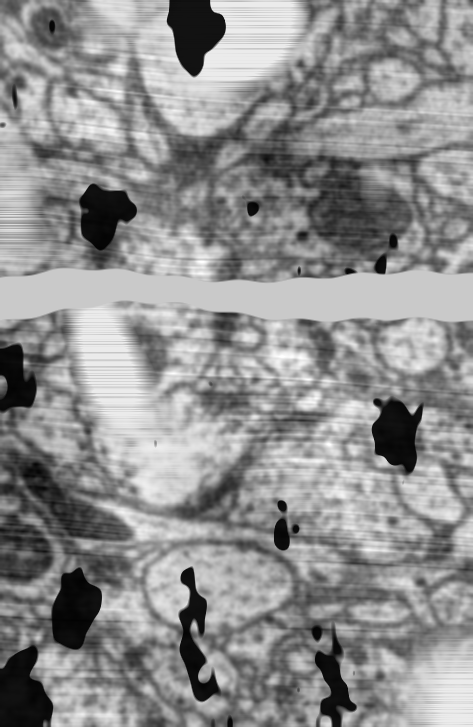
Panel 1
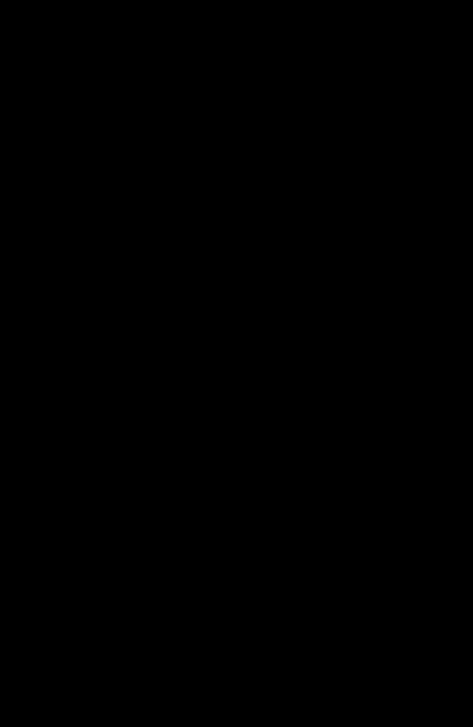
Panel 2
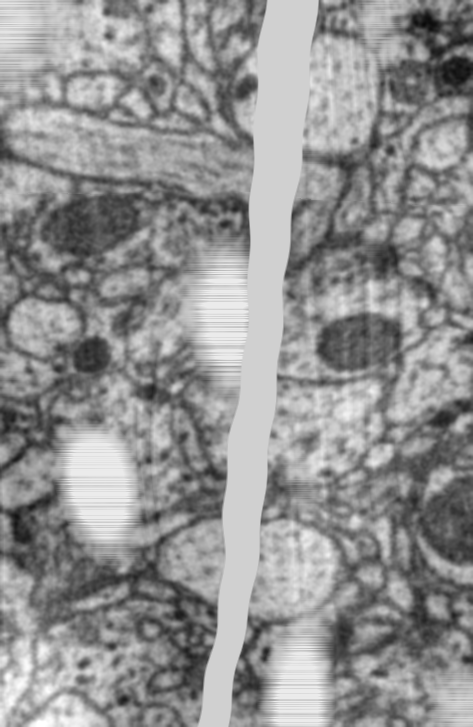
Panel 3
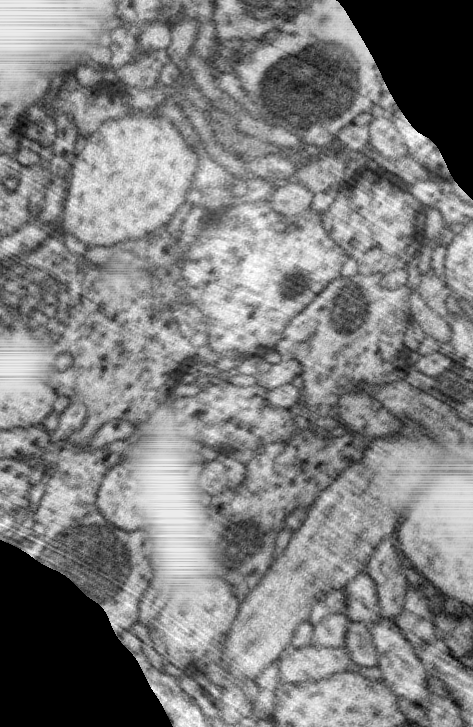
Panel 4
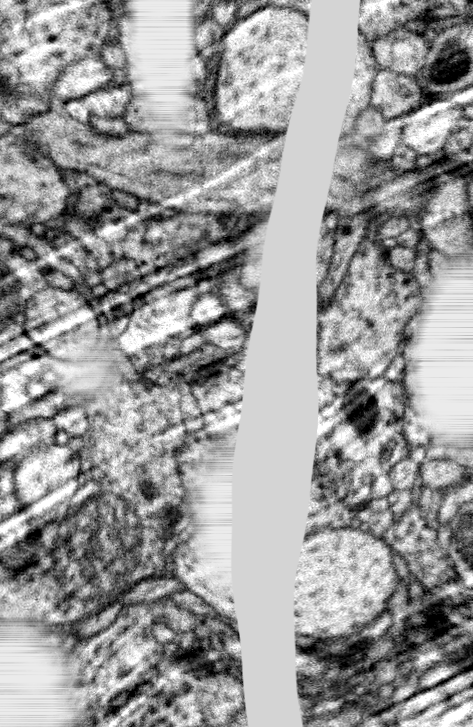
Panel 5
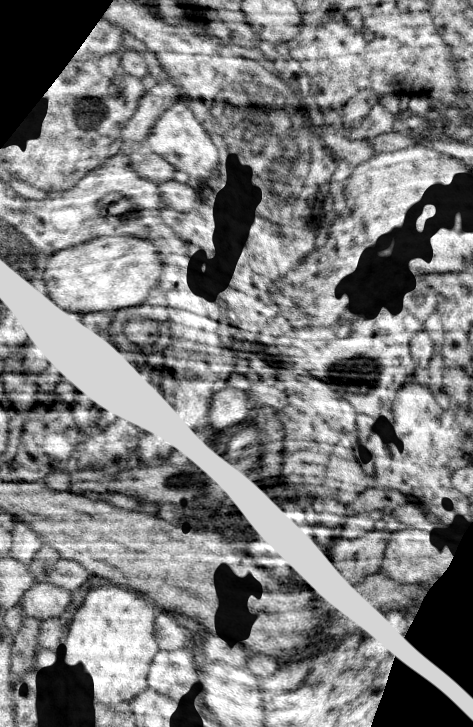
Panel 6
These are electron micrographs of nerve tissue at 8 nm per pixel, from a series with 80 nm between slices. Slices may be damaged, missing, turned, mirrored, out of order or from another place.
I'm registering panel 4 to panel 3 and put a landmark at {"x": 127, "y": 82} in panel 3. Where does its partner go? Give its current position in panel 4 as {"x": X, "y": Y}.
{"x": 333, "y": 658}

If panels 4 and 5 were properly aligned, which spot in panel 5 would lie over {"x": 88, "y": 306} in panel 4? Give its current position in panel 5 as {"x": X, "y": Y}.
{"x": 140, "y": 502}

